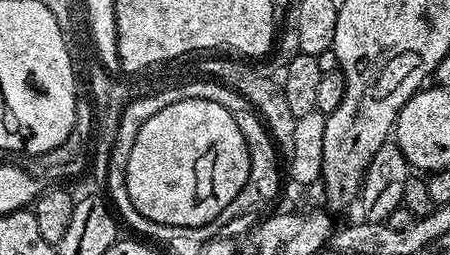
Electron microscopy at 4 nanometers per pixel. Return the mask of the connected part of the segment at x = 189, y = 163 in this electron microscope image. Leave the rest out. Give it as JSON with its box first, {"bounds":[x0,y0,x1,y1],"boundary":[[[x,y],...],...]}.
{"bounds":[126,99,250,227],"boundary":[[[184,99],[180,103],[172,103],[172,107],[164,107],[164,111],[156,111],[156,115],[152,115],[152,119],[148,119],[148,123],[144,123],[144,127],[140,127],[140,135],[136,135],[136,143],[132,143],[132,155],[128,155],[126,186],[128,195],[132,199],[136,211],[140,211],[140,215],[165,225],[196,227],[197,225],[207,225],[209,221],[216,219],[216,215],[223,213],[238,198],[238,192],[242,190],[248,179],[249,170],[250,156],[248,147],[244,143],[244,135],[240,135],[237,116],[224,107],[220,107],[220,103],[208,103],[208,99]]]}

